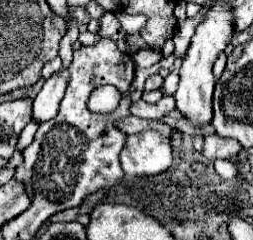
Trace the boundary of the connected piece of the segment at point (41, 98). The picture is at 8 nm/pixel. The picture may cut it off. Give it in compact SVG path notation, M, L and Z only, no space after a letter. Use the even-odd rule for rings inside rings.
M62 67L58 73L54 73L50 79L44 81L44 87L34 99L32 117L36 121L48 121L58 113L58 103L62 101L62 95L66 91L66 83L70 81L68 67Z

